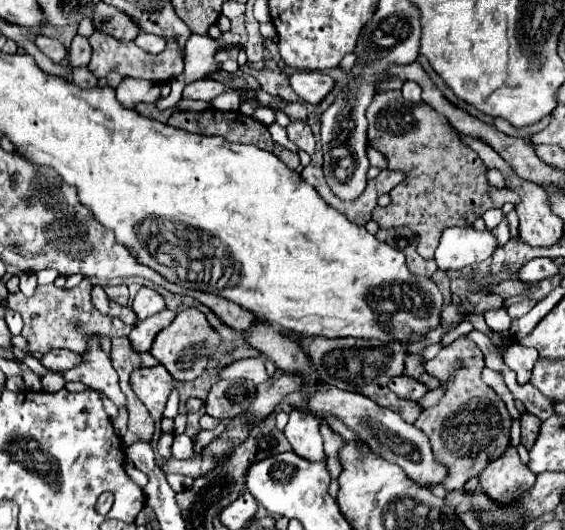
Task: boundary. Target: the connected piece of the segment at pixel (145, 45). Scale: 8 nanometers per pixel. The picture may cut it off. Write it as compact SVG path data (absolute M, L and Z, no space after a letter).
M141 33L137 39L135 39L137 47L141 47L143 51L147 53L161 53L165 49L165 39L161 39L159 35L151 35L151 33Z

